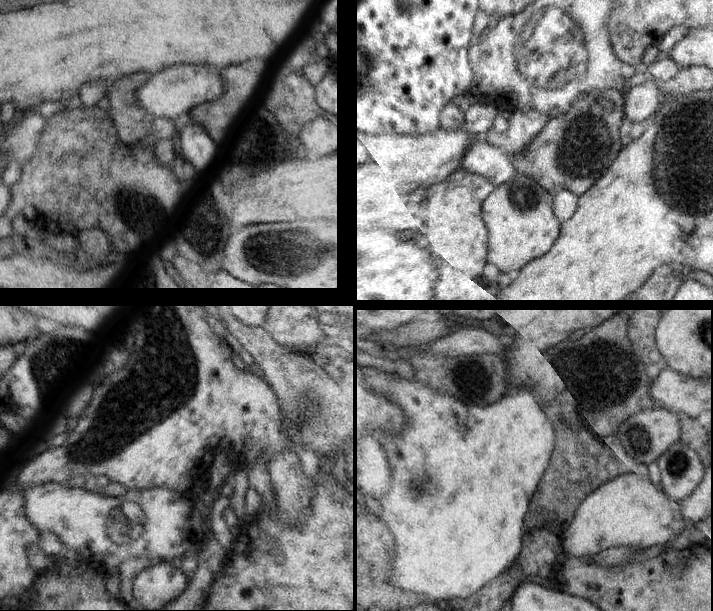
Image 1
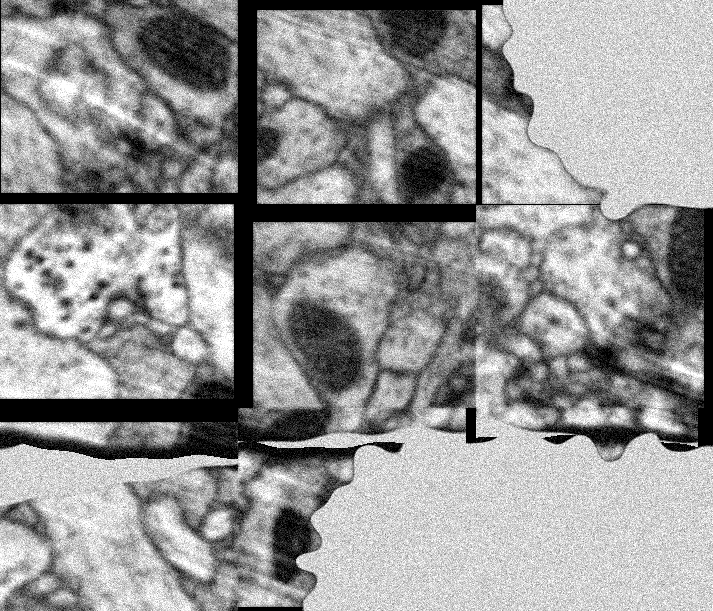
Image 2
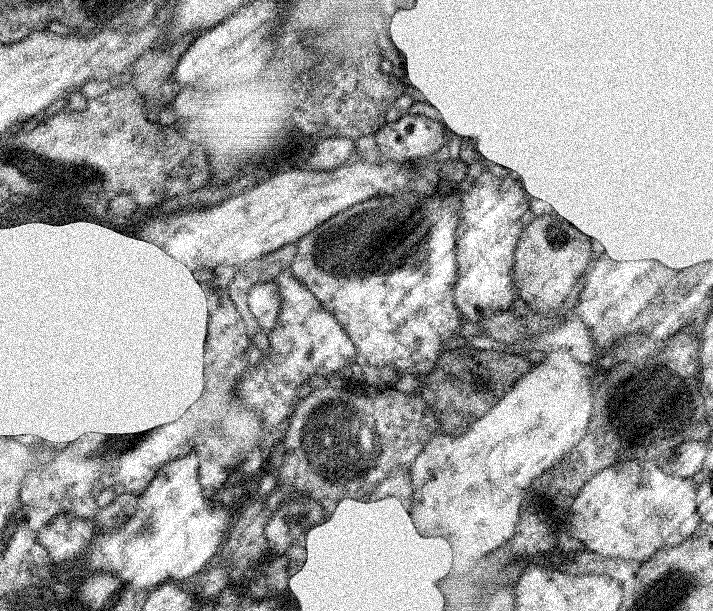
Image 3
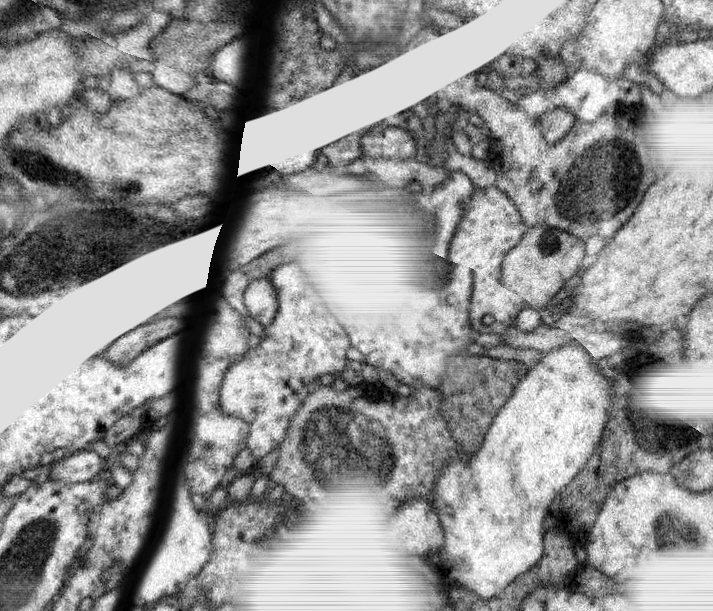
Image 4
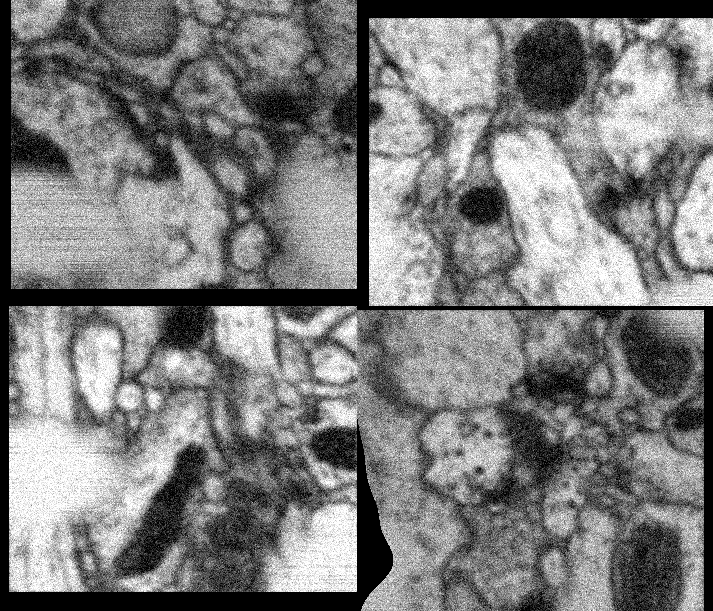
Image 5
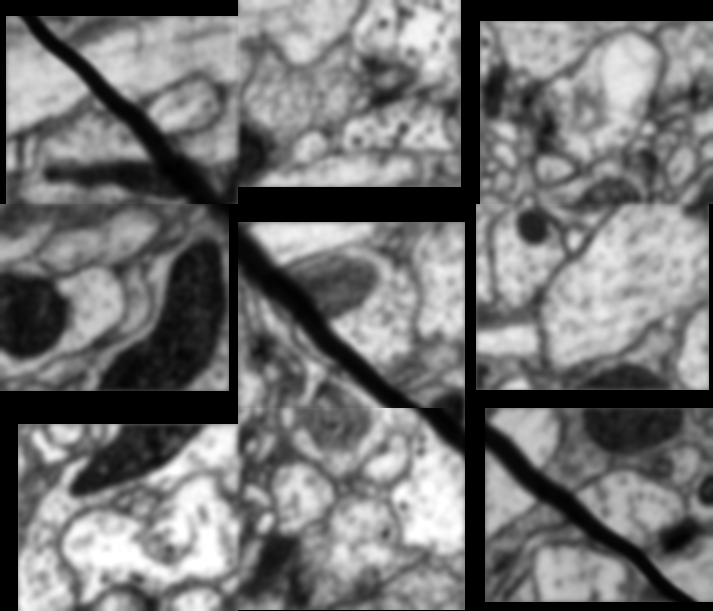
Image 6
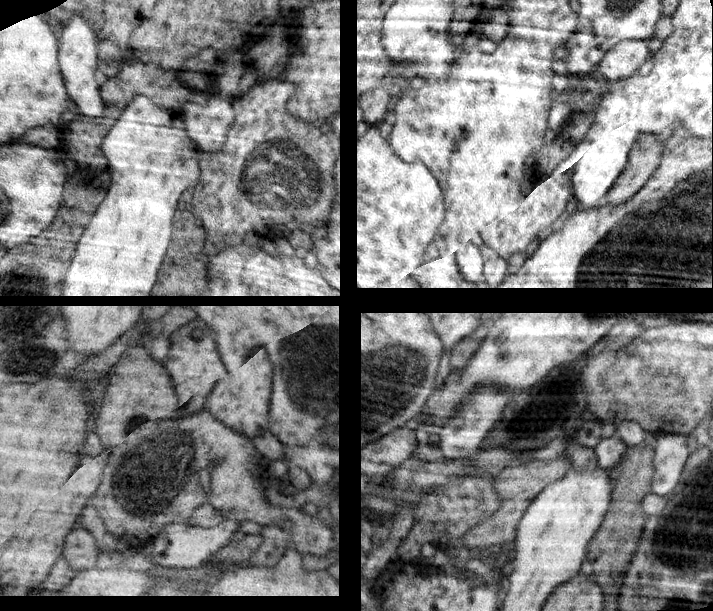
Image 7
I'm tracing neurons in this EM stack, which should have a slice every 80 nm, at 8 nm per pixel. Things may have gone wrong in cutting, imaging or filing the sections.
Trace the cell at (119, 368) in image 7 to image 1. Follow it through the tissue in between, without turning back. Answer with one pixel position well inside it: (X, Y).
(522, 226)

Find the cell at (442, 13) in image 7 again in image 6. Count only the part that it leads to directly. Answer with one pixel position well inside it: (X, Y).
(103, 545)

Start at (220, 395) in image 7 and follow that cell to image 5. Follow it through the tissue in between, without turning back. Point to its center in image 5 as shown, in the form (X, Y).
(653, 470)

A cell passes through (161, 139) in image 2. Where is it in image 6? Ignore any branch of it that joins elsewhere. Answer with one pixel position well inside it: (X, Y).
(550, 169)

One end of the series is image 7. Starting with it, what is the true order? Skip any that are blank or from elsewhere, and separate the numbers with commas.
7, 4, 3, 5, 6, 2, 1

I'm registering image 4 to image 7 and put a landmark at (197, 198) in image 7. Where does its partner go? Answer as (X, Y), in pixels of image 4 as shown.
(454, 461)

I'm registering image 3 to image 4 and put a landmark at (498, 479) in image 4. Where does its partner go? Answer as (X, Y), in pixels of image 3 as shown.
(482, 464)

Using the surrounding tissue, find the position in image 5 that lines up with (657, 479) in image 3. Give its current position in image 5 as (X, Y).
(617, 71)

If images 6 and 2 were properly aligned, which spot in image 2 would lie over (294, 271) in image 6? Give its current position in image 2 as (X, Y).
(302, 358)

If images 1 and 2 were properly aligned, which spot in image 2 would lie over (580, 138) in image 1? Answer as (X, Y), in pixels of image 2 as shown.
(175, 54)

